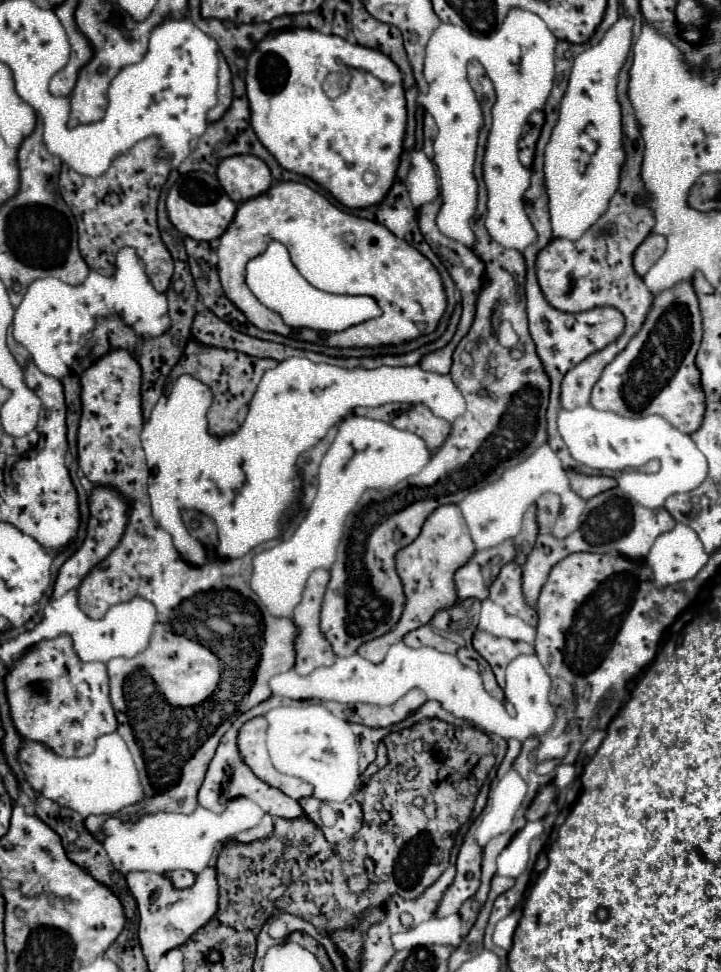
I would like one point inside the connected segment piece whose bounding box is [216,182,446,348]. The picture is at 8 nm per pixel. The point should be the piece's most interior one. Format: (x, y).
(405, 284)

